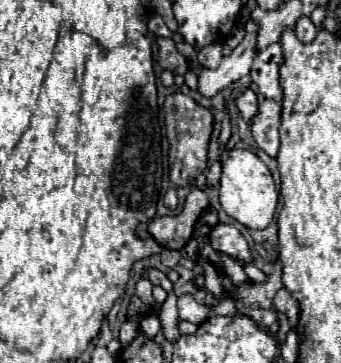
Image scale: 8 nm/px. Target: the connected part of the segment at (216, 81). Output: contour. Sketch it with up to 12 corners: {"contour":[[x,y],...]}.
{"contour":[[246,23],[242,43],[218,69],[202,69],[198,91],[214,97],[250,73],[258,53],[258,23]]}

